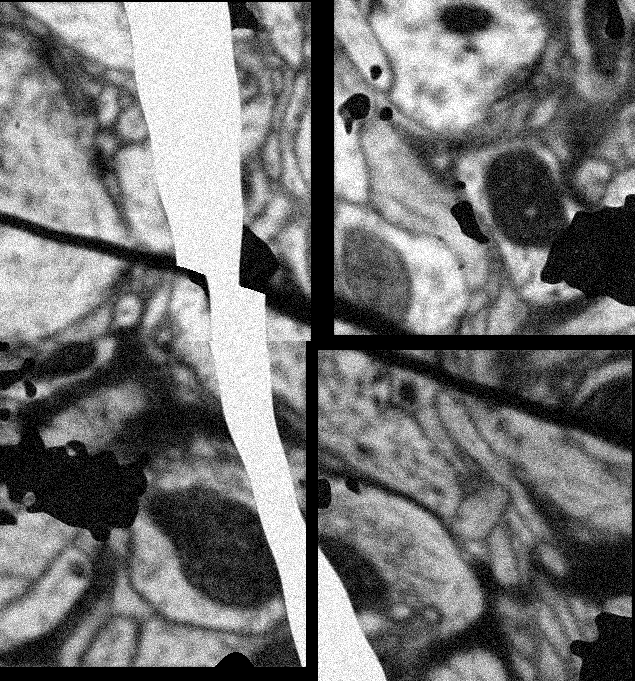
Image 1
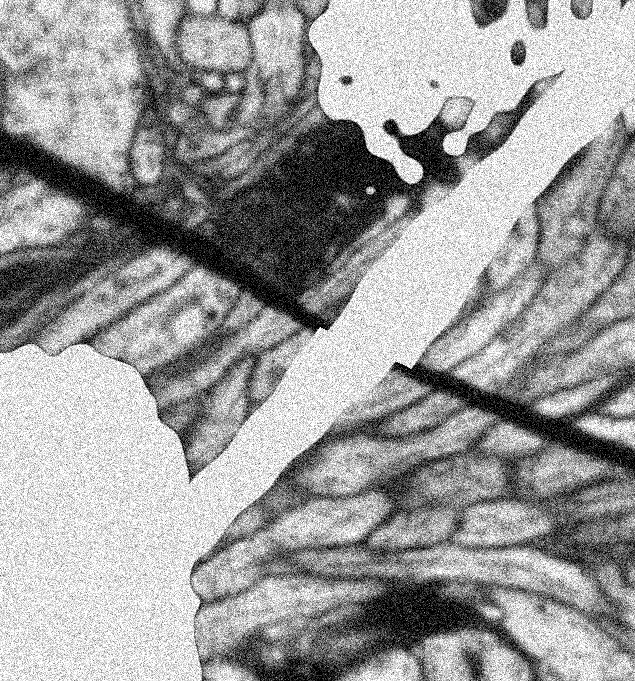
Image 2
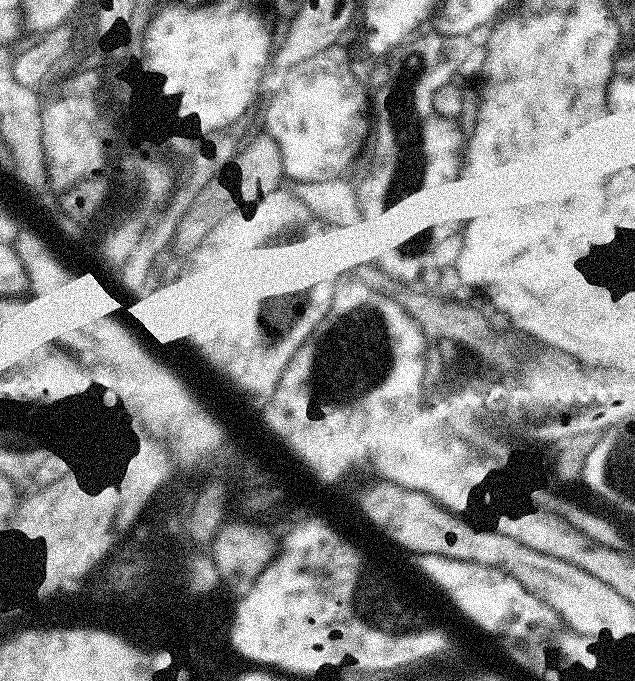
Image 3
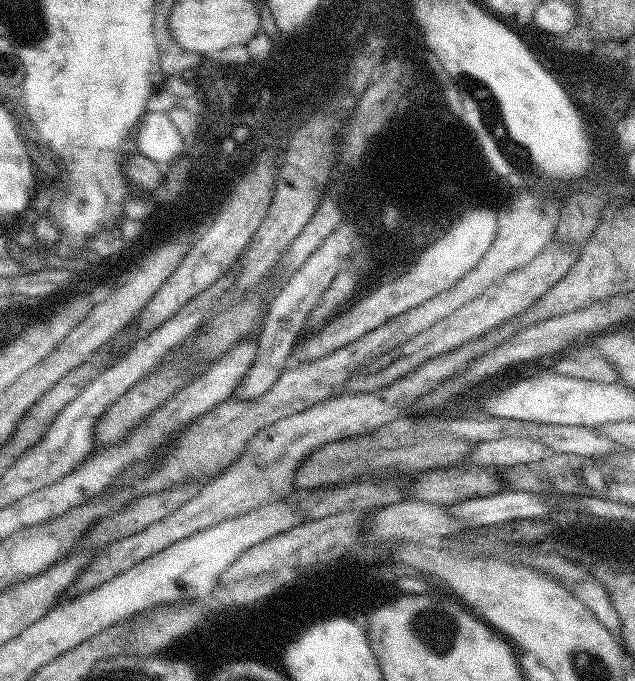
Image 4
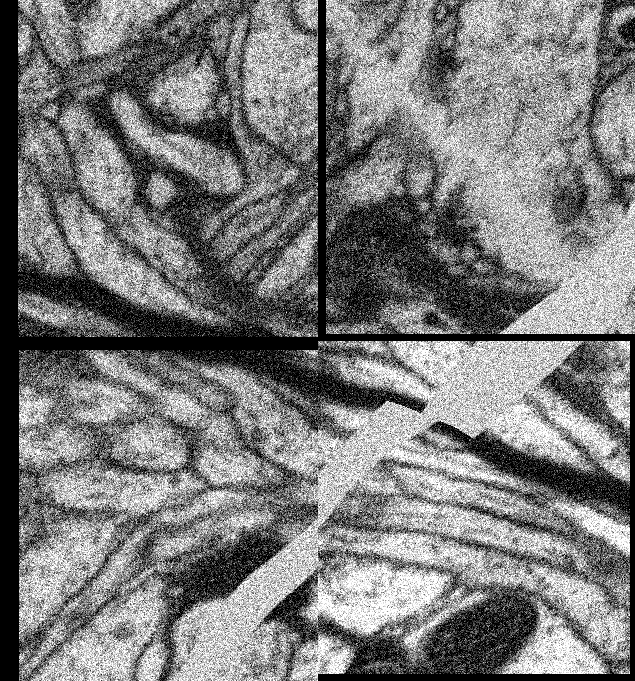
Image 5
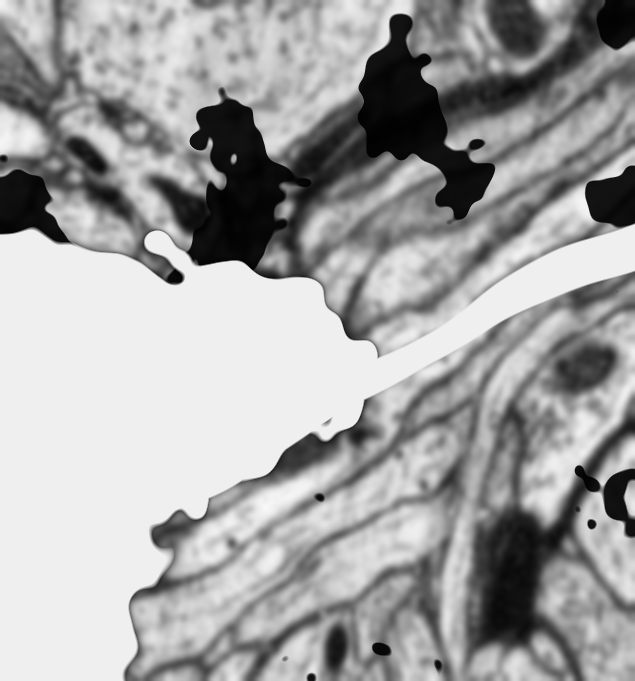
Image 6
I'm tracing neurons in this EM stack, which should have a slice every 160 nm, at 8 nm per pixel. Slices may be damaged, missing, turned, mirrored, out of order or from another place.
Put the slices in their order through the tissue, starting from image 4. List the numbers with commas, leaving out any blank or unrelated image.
4, 2, 5, 6, 3, 1

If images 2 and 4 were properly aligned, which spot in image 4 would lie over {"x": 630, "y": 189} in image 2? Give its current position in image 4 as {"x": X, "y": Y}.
{"x": 606, "y": 161}

